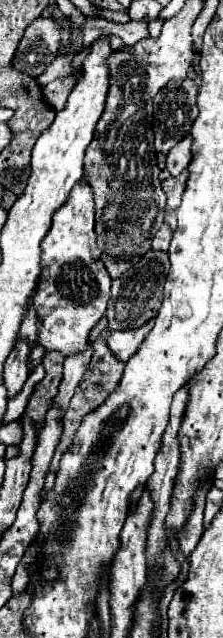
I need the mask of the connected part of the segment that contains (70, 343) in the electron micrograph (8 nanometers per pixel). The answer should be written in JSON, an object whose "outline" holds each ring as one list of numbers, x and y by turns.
{"outline":[[78,182,68,196,68,202,56,210,52,228,42,240,42,274,34,308,40,318,38,344,46,350,60,350,64,356,86,348,88,334,106,314,110,300,110,282,96,246,94,234,94,198,88,184]]}

